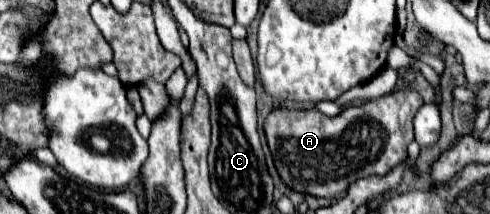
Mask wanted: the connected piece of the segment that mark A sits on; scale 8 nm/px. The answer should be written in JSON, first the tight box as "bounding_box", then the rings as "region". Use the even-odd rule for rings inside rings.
{"bounding_box":[263,90,423,198],"region":[[[399,90],[399,92],[385,94],[381,98],[369,100],[361,106],[349,106],[335,118],[327,118],[315,110],[281,108],[277,112],[271,112],[265,118],[263,130],[265,130],[267,146],[271,150],[275,168],[285,186],[289,186],[293,192],[299,192],[299,194],[333,198],[337,194],[343,194],[353,182],[367,178],[371,174],[385,176],[397,164],[407,160],[407,144],[413,142],[413,116],[421,108],[421,104],[423,100],[415,90]]]}

